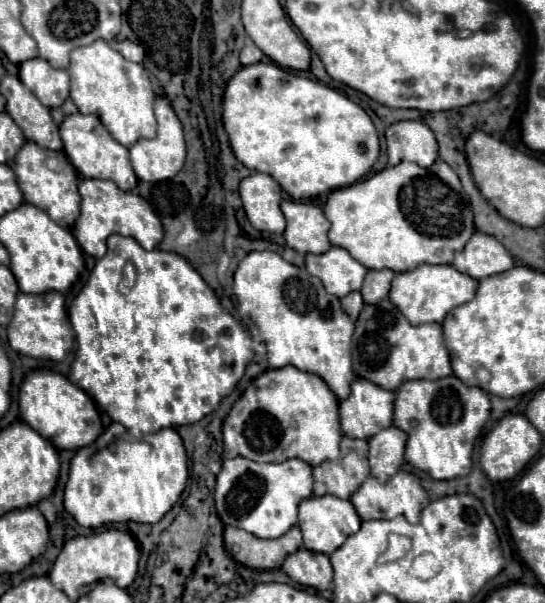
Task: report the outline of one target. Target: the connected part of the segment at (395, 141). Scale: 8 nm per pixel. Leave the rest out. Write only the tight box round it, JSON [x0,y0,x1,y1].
[385,122,437,168]

